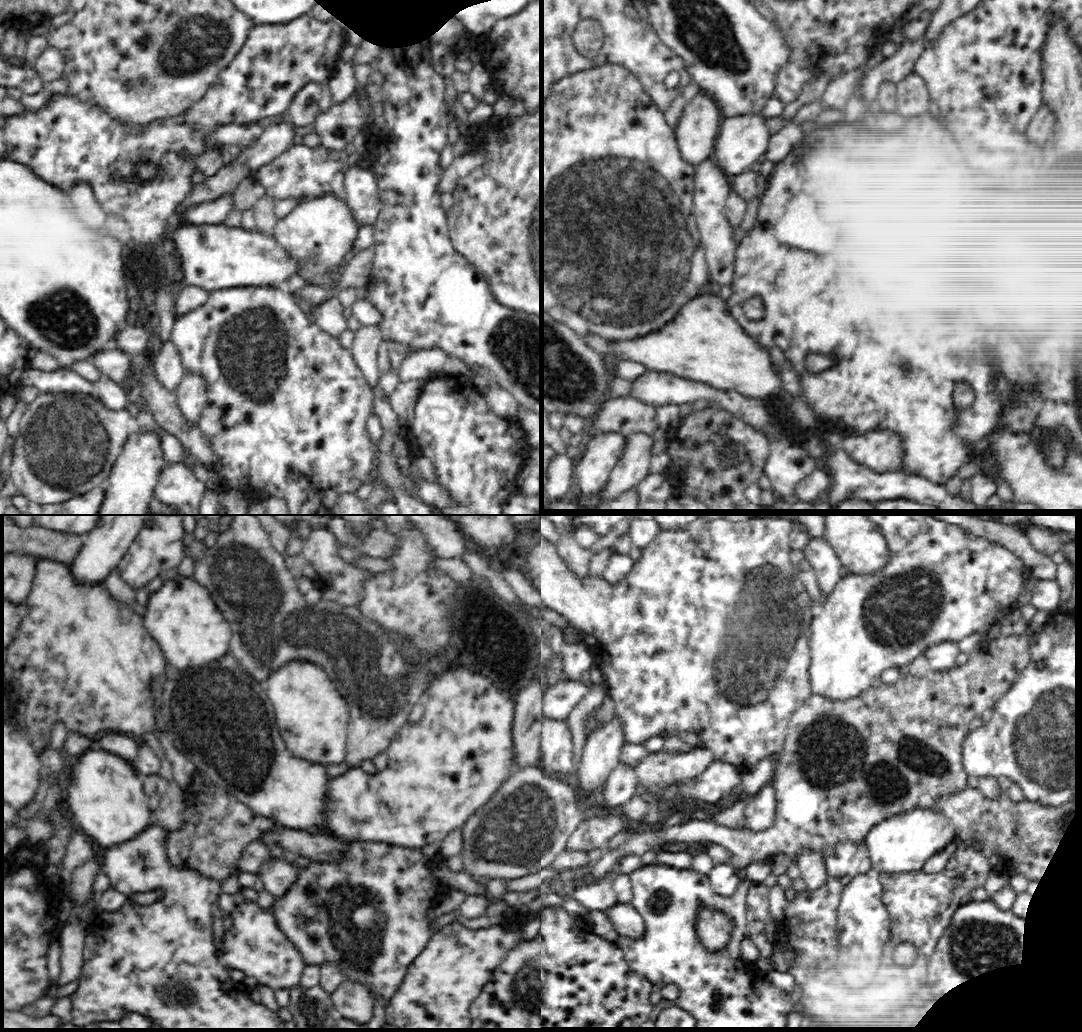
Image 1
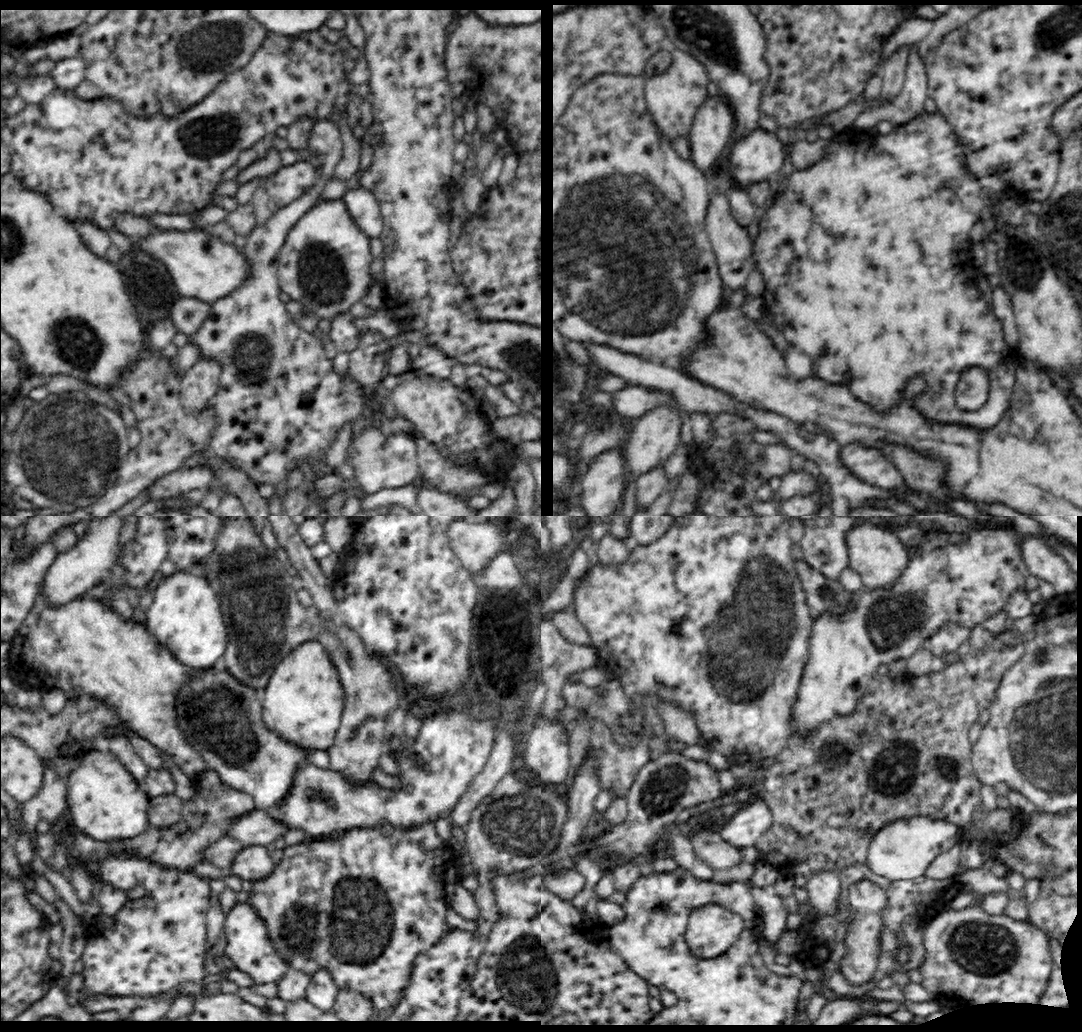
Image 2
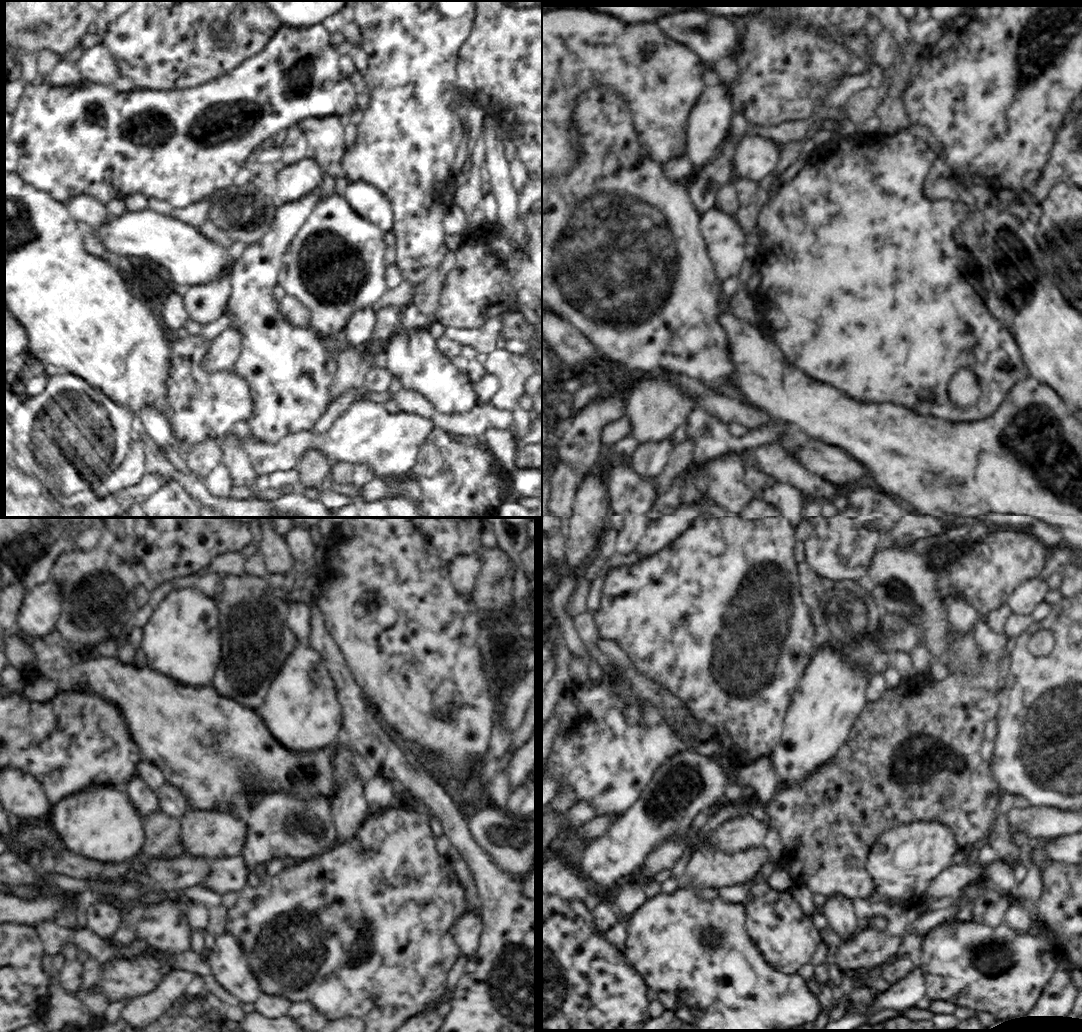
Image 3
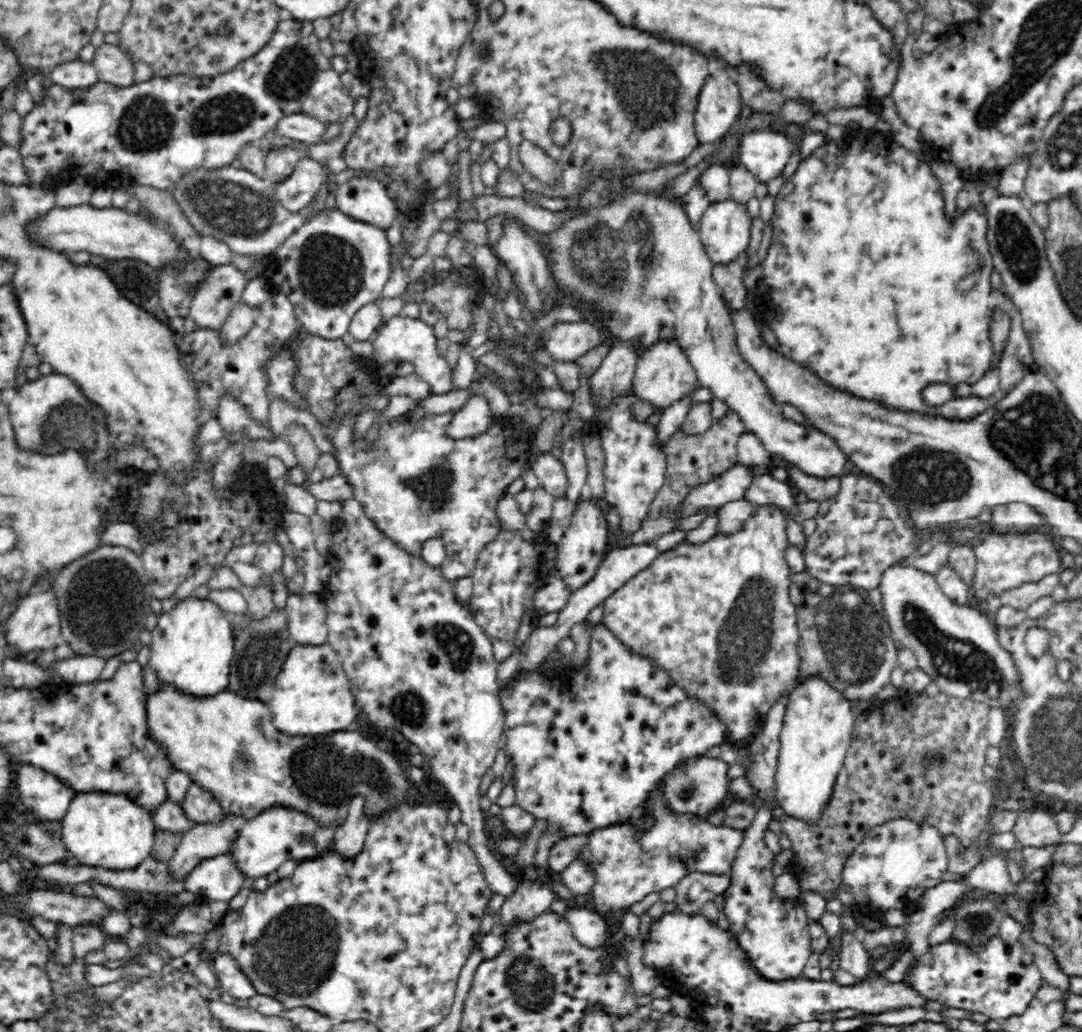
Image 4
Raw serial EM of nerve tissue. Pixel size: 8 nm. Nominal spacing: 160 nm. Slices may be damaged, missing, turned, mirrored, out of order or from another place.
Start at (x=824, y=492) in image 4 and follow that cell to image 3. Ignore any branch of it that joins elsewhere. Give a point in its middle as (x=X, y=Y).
(x=771, y=461)

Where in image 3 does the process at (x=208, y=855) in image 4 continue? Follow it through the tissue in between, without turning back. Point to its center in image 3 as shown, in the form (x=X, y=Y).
(x=208, y=835)

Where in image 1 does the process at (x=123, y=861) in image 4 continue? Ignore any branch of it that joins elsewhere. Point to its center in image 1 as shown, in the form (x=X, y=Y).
(x=107, y=798)

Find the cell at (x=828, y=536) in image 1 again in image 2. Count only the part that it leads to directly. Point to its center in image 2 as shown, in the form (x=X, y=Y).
(x=876, y=553)

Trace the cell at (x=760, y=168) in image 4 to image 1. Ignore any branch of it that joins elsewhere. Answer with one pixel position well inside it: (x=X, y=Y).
(x=743, y=139)

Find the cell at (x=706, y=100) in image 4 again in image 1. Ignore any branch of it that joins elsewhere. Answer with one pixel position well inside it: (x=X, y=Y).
(x=697, y=132)

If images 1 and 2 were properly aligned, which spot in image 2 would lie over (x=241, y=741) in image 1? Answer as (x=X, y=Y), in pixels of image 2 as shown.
(x=237, y=733)

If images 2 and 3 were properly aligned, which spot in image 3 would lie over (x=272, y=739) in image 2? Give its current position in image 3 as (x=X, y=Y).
(x=264, y=754)

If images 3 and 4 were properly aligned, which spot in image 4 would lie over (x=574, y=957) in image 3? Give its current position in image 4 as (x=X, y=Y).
(x=572, y=960)

